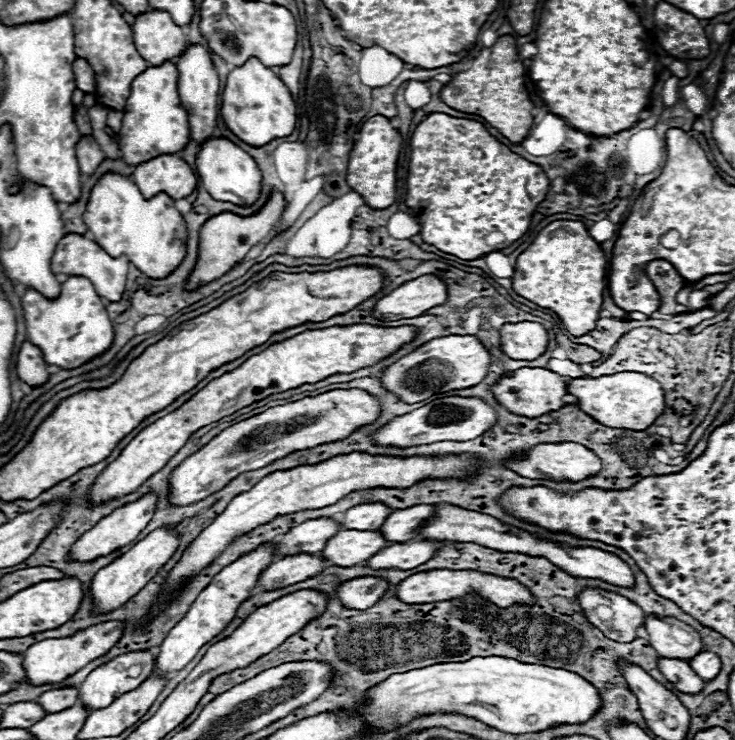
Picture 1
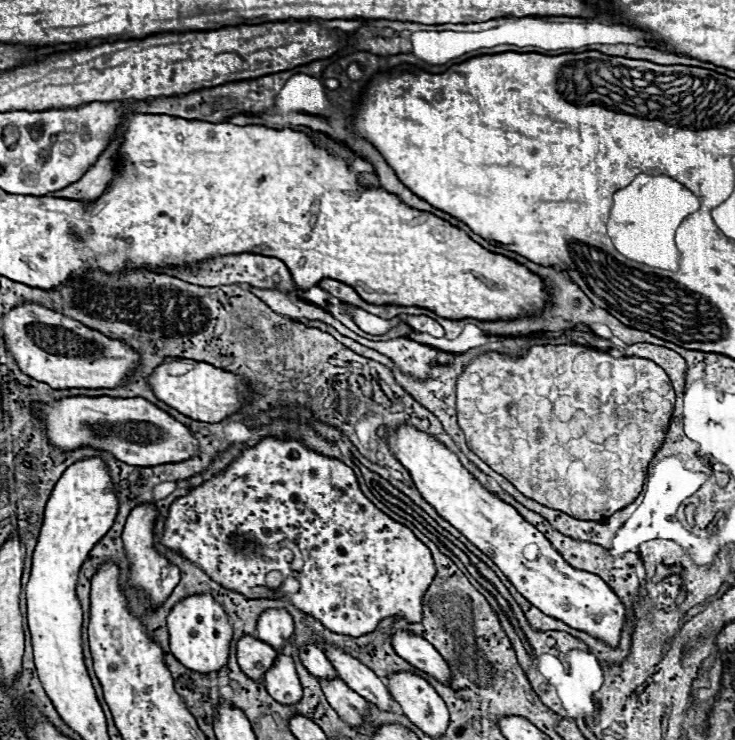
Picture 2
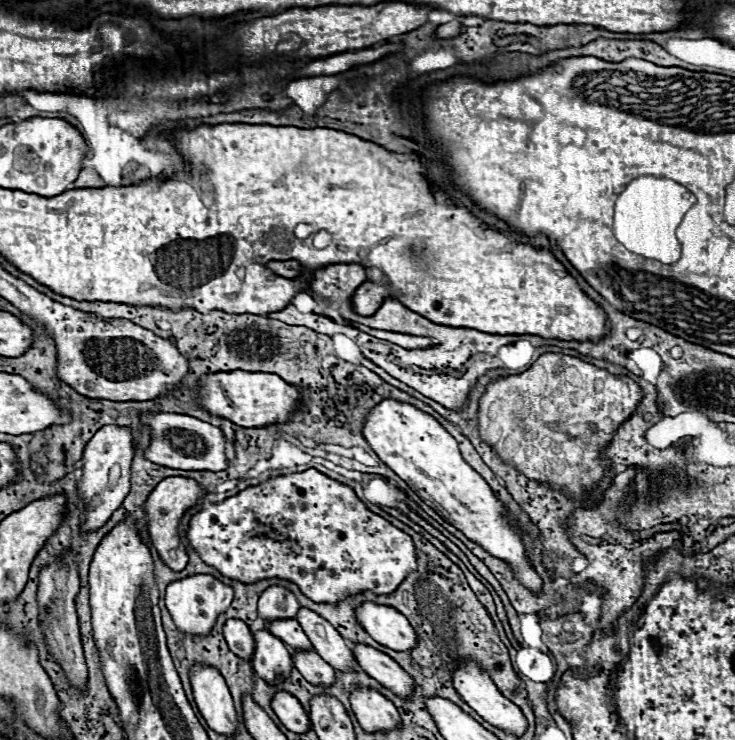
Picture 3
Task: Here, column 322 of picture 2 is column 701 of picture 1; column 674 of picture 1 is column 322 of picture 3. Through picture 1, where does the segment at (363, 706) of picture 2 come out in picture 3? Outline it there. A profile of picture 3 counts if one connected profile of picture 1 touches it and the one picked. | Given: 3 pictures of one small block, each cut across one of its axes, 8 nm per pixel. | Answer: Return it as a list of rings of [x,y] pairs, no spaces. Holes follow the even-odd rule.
[[[314,650],[310,652],[294,652],[294,666],[298,668],[298,672],[314,686],[322,686],[322,688],[330,688],[336,682],[336,670],[326,664]]]

